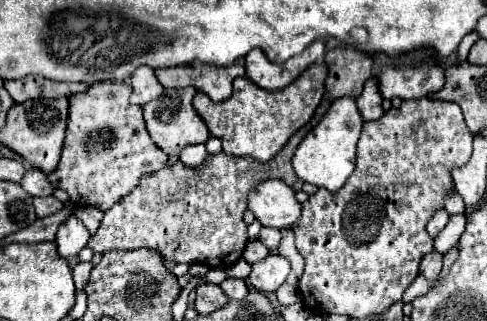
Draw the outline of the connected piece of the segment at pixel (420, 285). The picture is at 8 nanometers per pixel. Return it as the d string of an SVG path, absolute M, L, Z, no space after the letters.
M418 276L418 278L404 290L404 298L402 298L402 302L412 302L414 298L424 296L424 292L428 292L430 286L432 286L432 282L428 282L426 278Z

